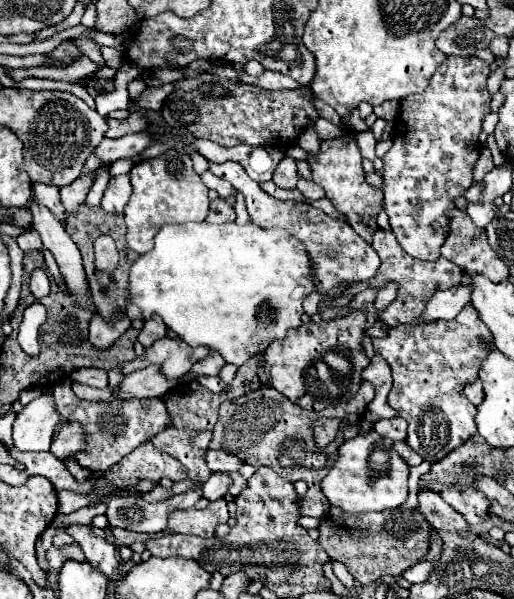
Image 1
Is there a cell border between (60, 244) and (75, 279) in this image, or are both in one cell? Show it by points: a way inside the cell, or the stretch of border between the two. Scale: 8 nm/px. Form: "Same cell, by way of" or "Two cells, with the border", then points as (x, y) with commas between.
Same cell, by way of (74, 262)

